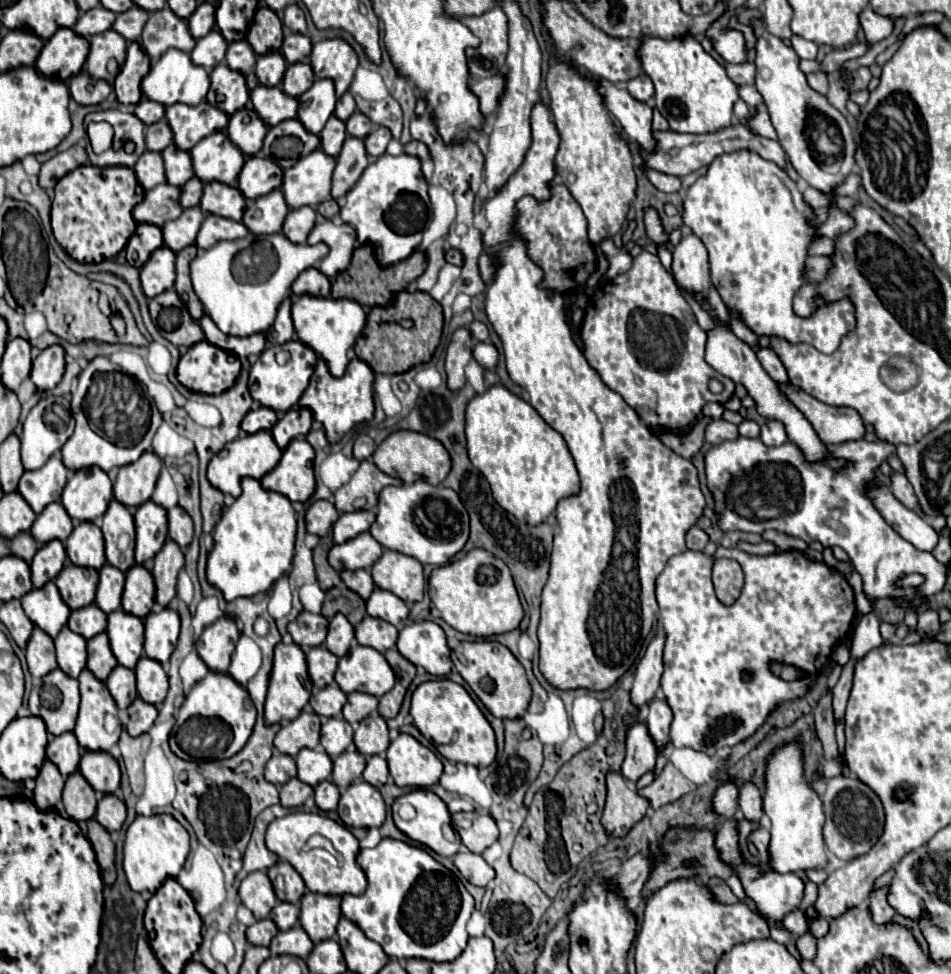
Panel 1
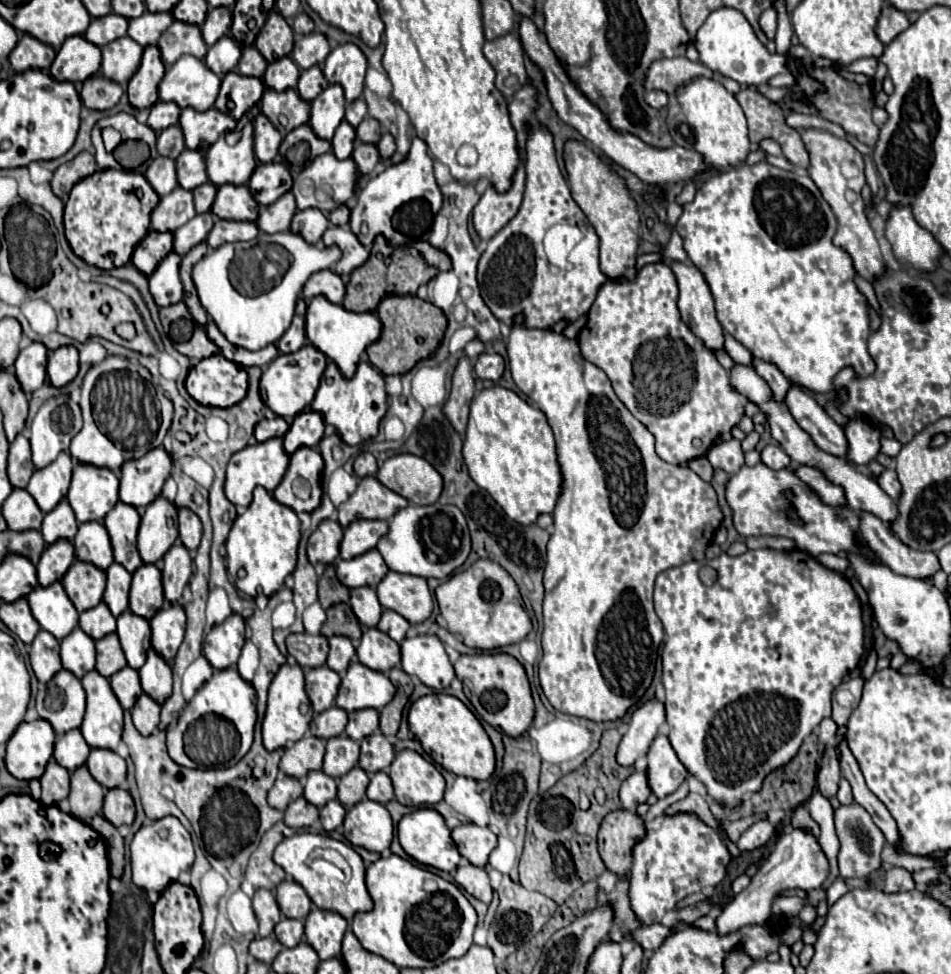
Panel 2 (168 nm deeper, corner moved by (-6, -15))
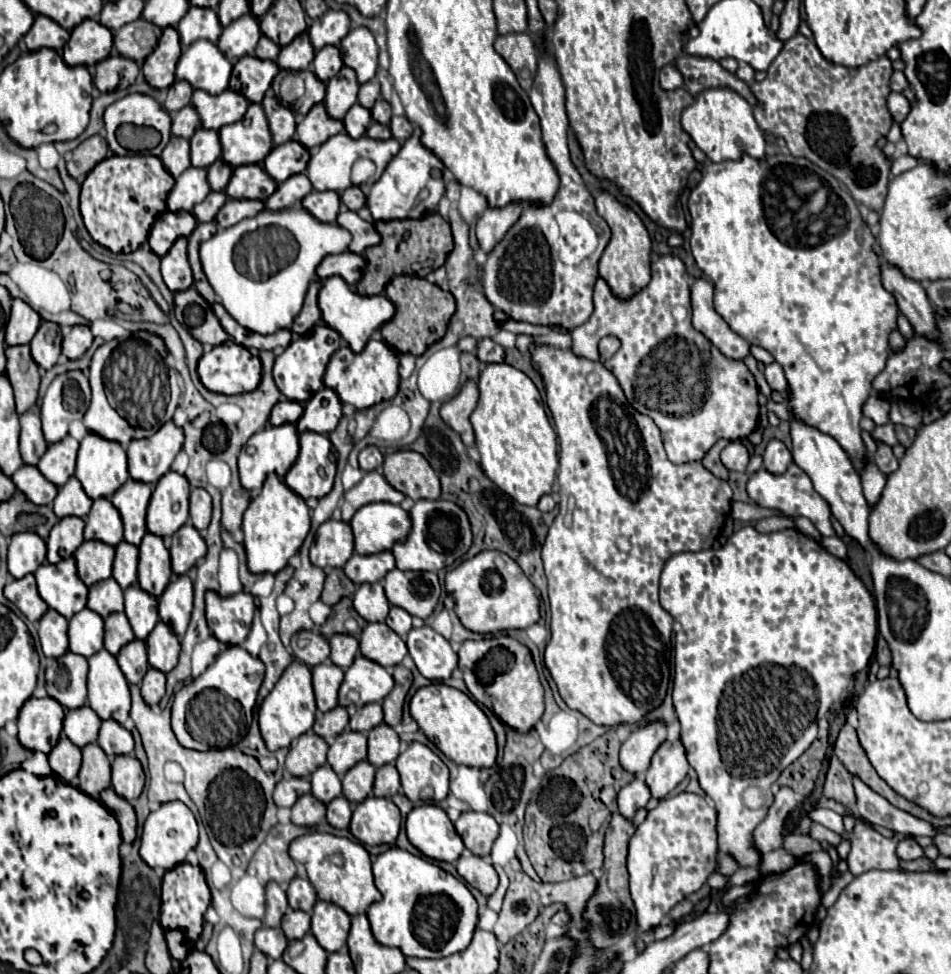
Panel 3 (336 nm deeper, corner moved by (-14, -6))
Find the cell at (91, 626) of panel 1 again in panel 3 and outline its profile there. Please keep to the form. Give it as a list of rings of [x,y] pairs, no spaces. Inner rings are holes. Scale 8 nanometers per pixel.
[[[107,578],[103,582],[95,582],[89,588],[87,608],[107,618],[111,612],[123,612],[123,590],[115,582],[115,578]]]

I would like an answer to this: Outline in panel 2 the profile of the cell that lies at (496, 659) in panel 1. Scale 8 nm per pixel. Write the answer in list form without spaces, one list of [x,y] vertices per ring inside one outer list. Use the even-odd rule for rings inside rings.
[[[507,653],[461,655],[455,663],[455,673],[459,679],[463,679],[467,697],[479,717],[493,725],[497,731],[511,737],[519,737],[531,727],[535,717],[535,703],[531,697],[531,687],[525,669],[515,657]]]

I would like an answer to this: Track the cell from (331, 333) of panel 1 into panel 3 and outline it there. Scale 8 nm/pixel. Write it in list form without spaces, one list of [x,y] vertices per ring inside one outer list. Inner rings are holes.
[[[331,276],[323,282],[323,288],[319,292],[319,308],[323,314],[323,322],[327,326],[331,326],[333,330],[337,330],[347,340],[347,344],[351,346],[353,352],[361,352],[365,348],[365,344],[369,342],[369,338],[373,336],[373,332],[379,330],[385,322],[389,322],[395,314],[395,306],[387,296],[383,296],[383,294],[361,296],[361,294],[353,292],[349,288],[349,284],[343,282],[343,278],[339,278],[339,276]]]

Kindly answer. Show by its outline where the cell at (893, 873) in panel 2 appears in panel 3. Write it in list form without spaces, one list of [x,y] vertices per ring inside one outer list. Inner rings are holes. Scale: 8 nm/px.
[[[907,836],[897,844],[897,856],[903,860],[917,860],[921,858],[921,846],[917,844],[915,838]]]

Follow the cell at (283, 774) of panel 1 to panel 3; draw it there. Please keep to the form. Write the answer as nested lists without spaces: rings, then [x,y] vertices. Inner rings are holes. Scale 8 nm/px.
[[[285,776],[277,786],[275,786],[275,804],[277,806],[287,806],[291,808],[299,796],[309,794],[311,792],[311,784],[307,778],[295,778],[295,776]]]

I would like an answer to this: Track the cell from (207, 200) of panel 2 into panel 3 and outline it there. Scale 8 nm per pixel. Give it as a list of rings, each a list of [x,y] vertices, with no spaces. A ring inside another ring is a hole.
[[[217,158],[207,170],[209,170],[207,178],[209,178],[211,188],[223,192],[225,186],[227,186],[227,182],[229,182],[229,178],[231,178],[231,174],[233,174],[233,168],[227,166],[227,162],[223,162],[223,158]]]

